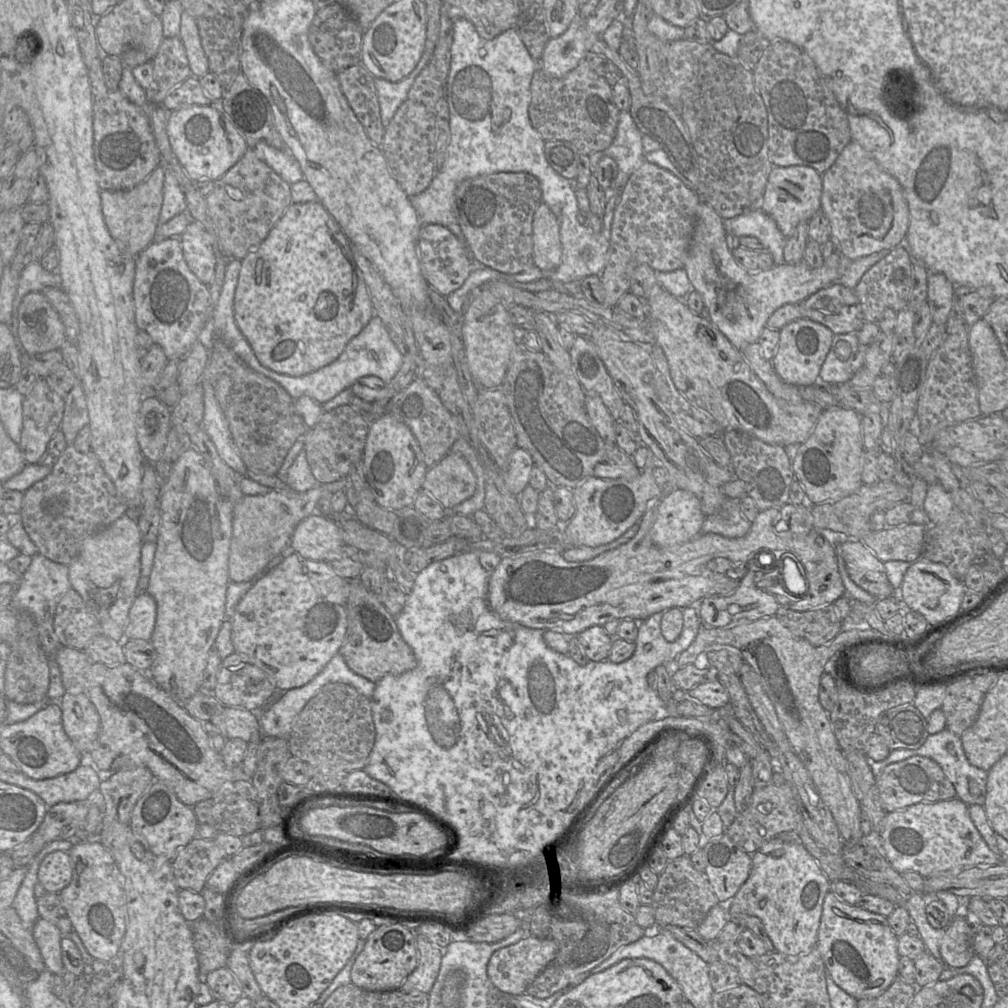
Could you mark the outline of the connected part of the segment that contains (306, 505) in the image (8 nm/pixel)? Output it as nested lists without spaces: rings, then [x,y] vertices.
[[[322,485],[303,493],[282,493],[270,490],[261,495],[244,495],[235,504],[232,518],[228,575],[231,582],[250,581],[287,547],[296,526],[316,513],[317,502],[326,495]]]

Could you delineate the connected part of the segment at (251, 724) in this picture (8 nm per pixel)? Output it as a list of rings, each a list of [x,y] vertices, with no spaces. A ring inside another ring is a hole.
[[[225,708],[226,739],[240,738],[250,742],[262,737],[258,713],[245,708]]]

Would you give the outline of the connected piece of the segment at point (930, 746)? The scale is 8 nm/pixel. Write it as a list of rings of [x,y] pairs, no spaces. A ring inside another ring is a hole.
[[[944,728],[935,734],[929,734],[925,742],[918,749],[894,749],[890,751],[885,759],[874,761],[871,758],[868,758],[868,762],[873,775],[877,777],[887,765],[915,755],[931,758],[940,765],[946,777],[955,788],[956,797],[968,805],[979,804],[983,806],[986,796],[987,771],[972,765],[968,761],[962,746],[961,737],[947,728]]]

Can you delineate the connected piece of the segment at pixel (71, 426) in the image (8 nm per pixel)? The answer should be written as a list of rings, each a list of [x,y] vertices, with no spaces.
[[[76,383],[65,397],[63,418],[59,430],[64,433],[67,445],[74,443],[78,432],[89,423],[86,397],[80,383]]]

